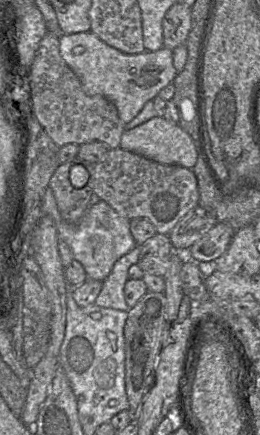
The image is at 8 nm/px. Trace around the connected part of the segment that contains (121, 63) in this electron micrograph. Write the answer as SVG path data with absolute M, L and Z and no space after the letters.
M81 32L60 37L60 55L78 77L88 95L99 95L115 105L119 118L129 123L145 103L172 83L177 75L173 65L173 51L169 48L140 54L125 54L99 39L92 32Z

